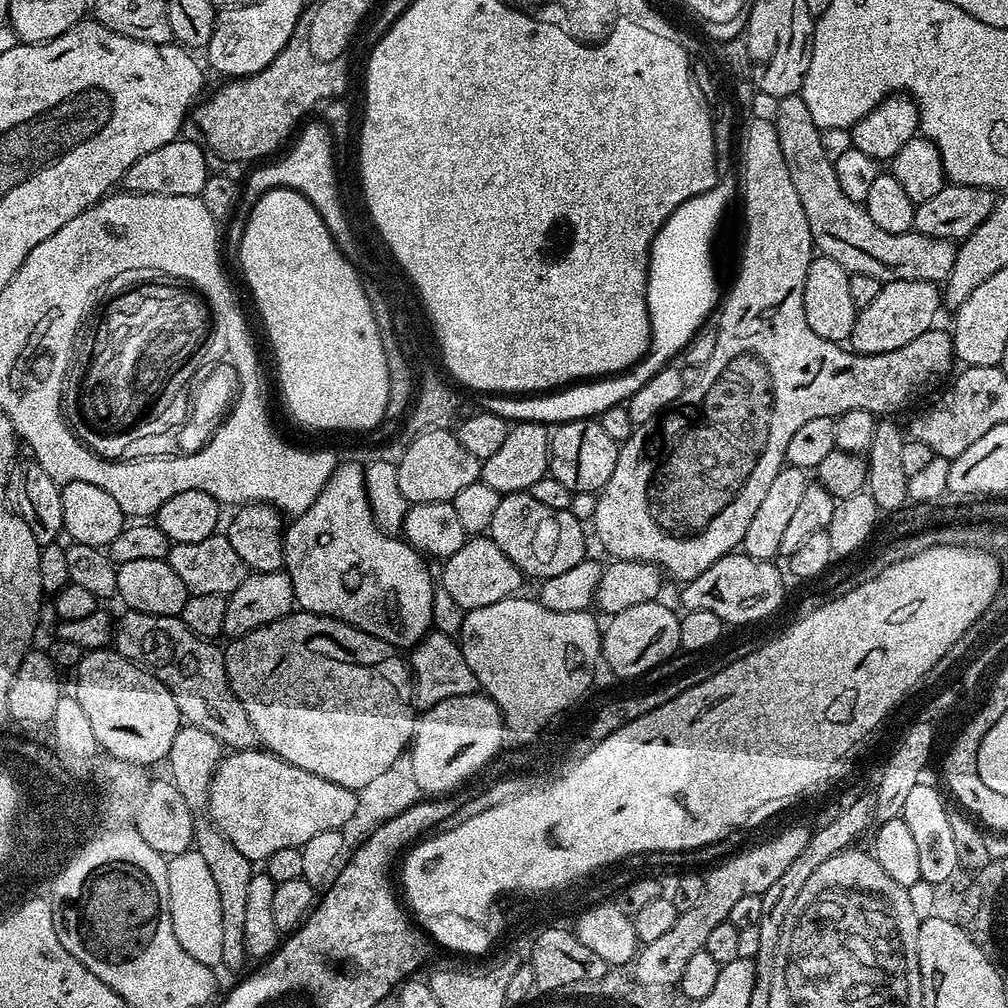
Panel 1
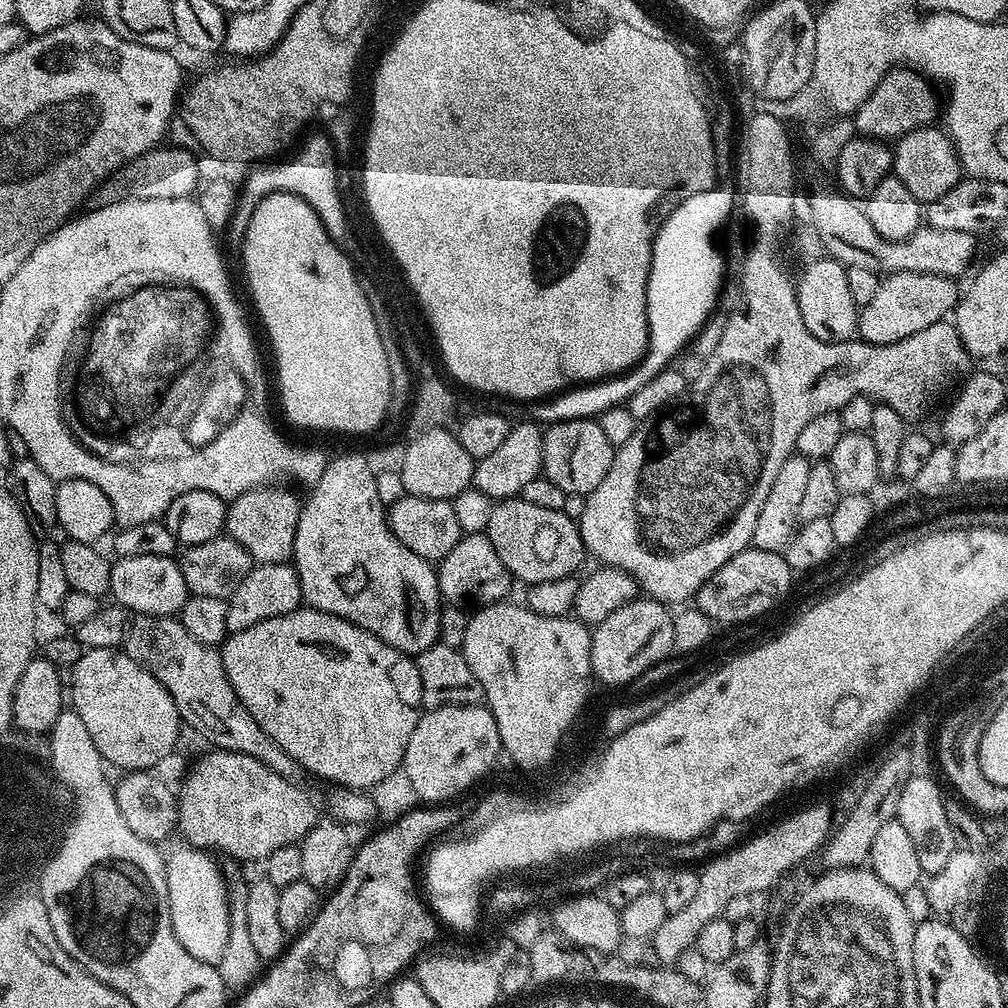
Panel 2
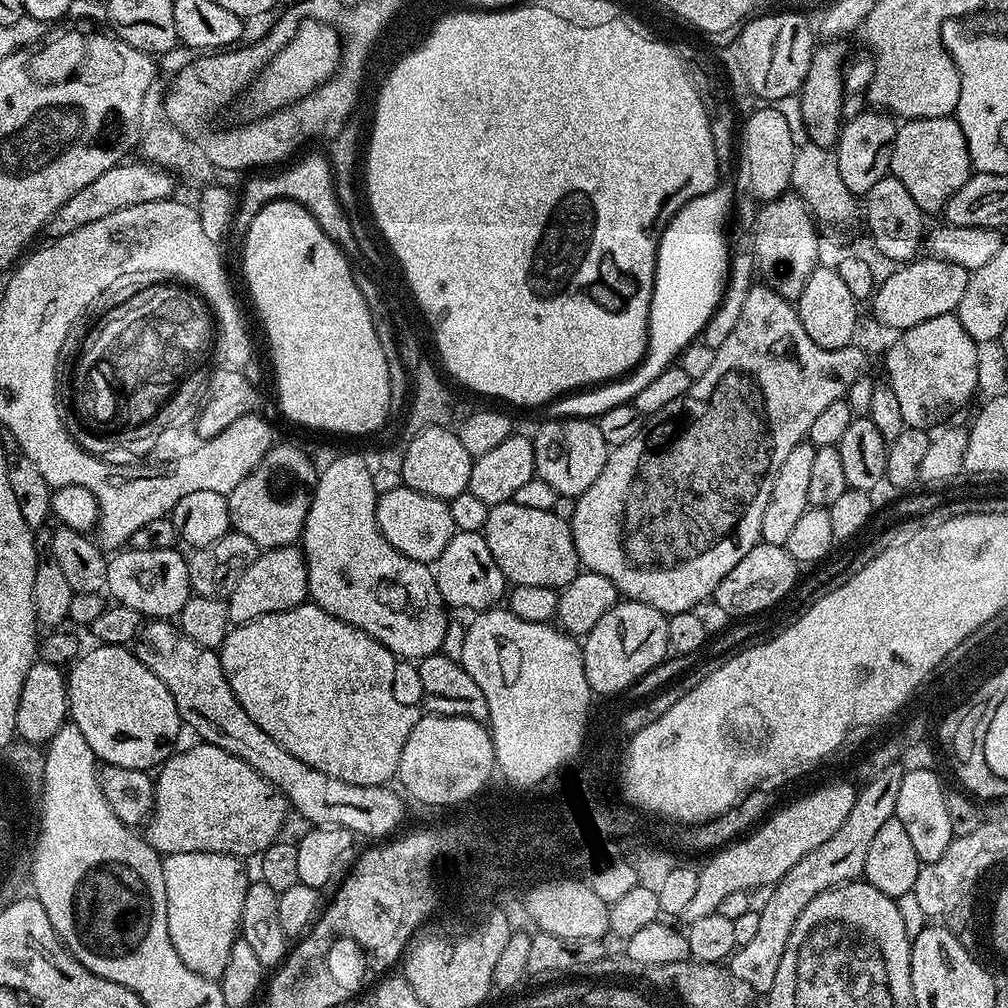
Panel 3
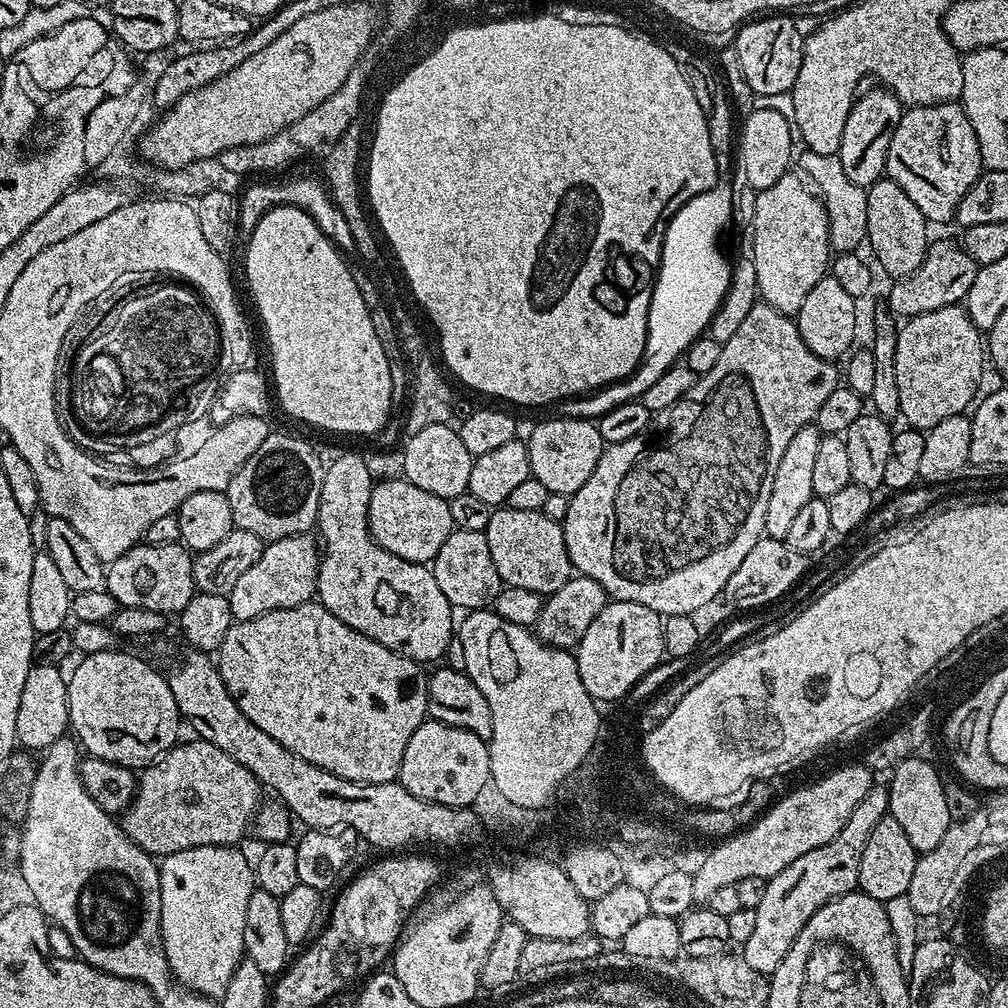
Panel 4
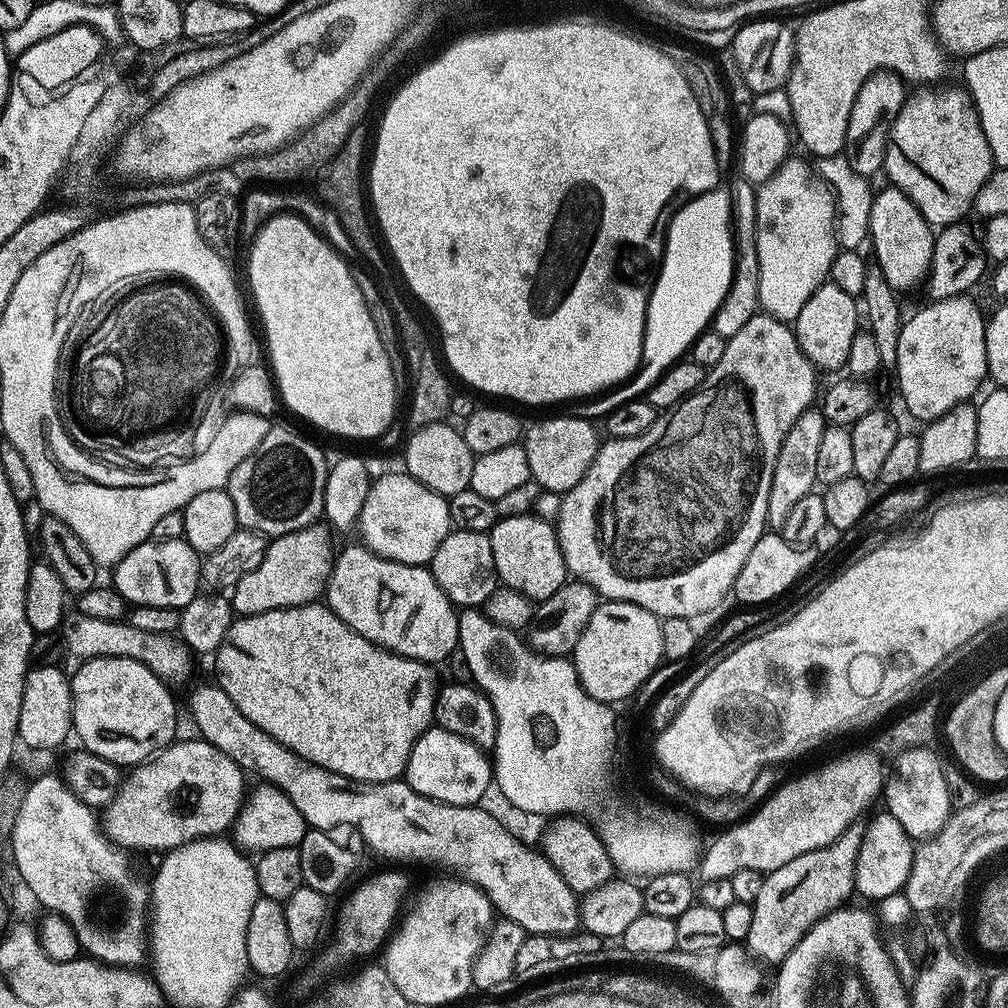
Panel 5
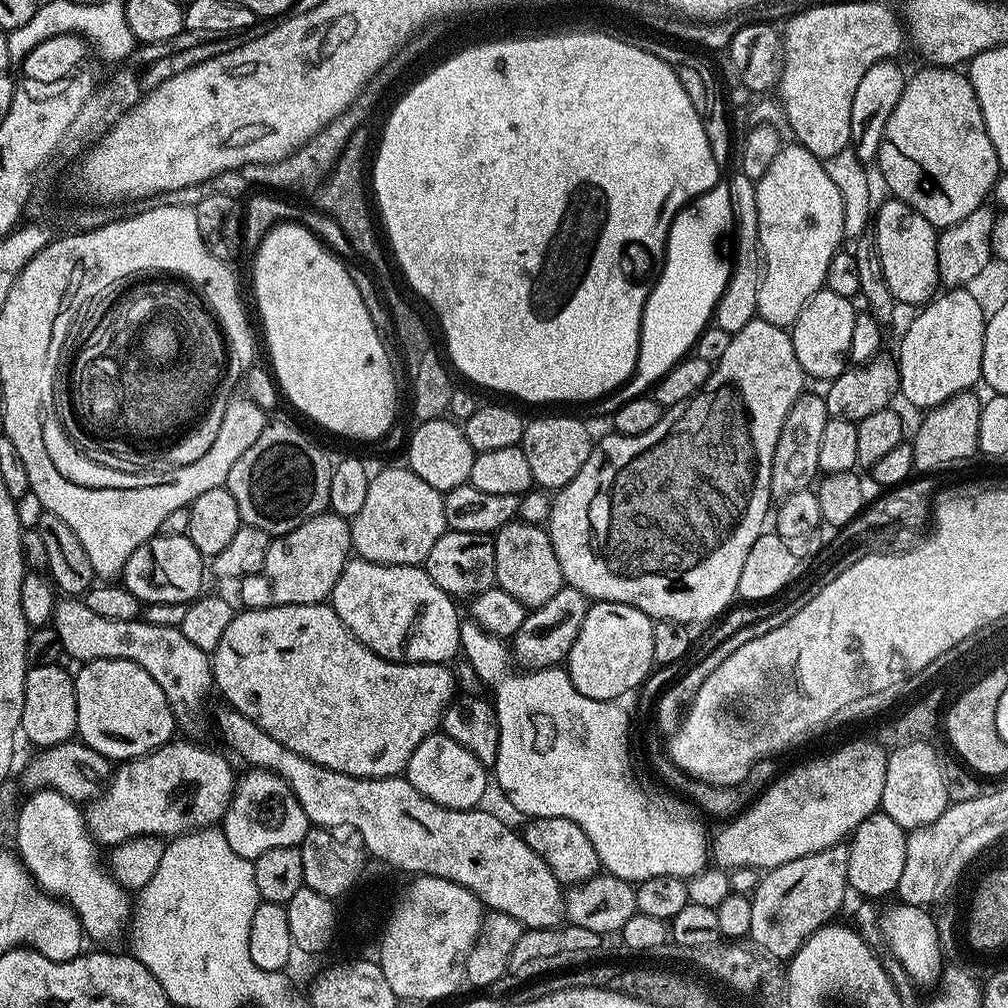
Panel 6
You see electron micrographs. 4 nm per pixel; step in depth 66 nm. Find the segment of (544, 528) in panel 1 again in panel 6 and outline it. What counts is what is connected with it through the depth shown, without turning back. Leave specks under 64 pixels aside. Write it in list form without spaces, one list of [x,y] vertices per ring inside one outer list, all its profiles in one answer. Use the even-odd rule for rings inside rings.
[[[513,522],[505,524],[499,532],[495,533],[494,562],[496,563],[496,584],[516,598],[525,609],[540,608],[558,590],[565,587],[562,566],[558,566],[558,558],[548,538],[548,533],[539,524],[522,524]]]

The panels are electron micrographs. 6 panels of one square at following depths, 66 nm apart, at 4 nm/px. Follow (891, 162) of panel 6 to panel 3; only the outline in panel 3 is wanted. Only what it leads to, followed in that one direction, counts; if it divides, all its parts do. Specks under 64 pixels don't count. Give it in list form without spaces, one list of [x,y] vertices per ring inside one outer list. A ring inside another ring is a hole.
[[[952,116],[905,120],[897,127],[890,172],[910,190],[910,198],[926,214],[943,210],[954,190],[963,186],[973,171],[962,126]]]

